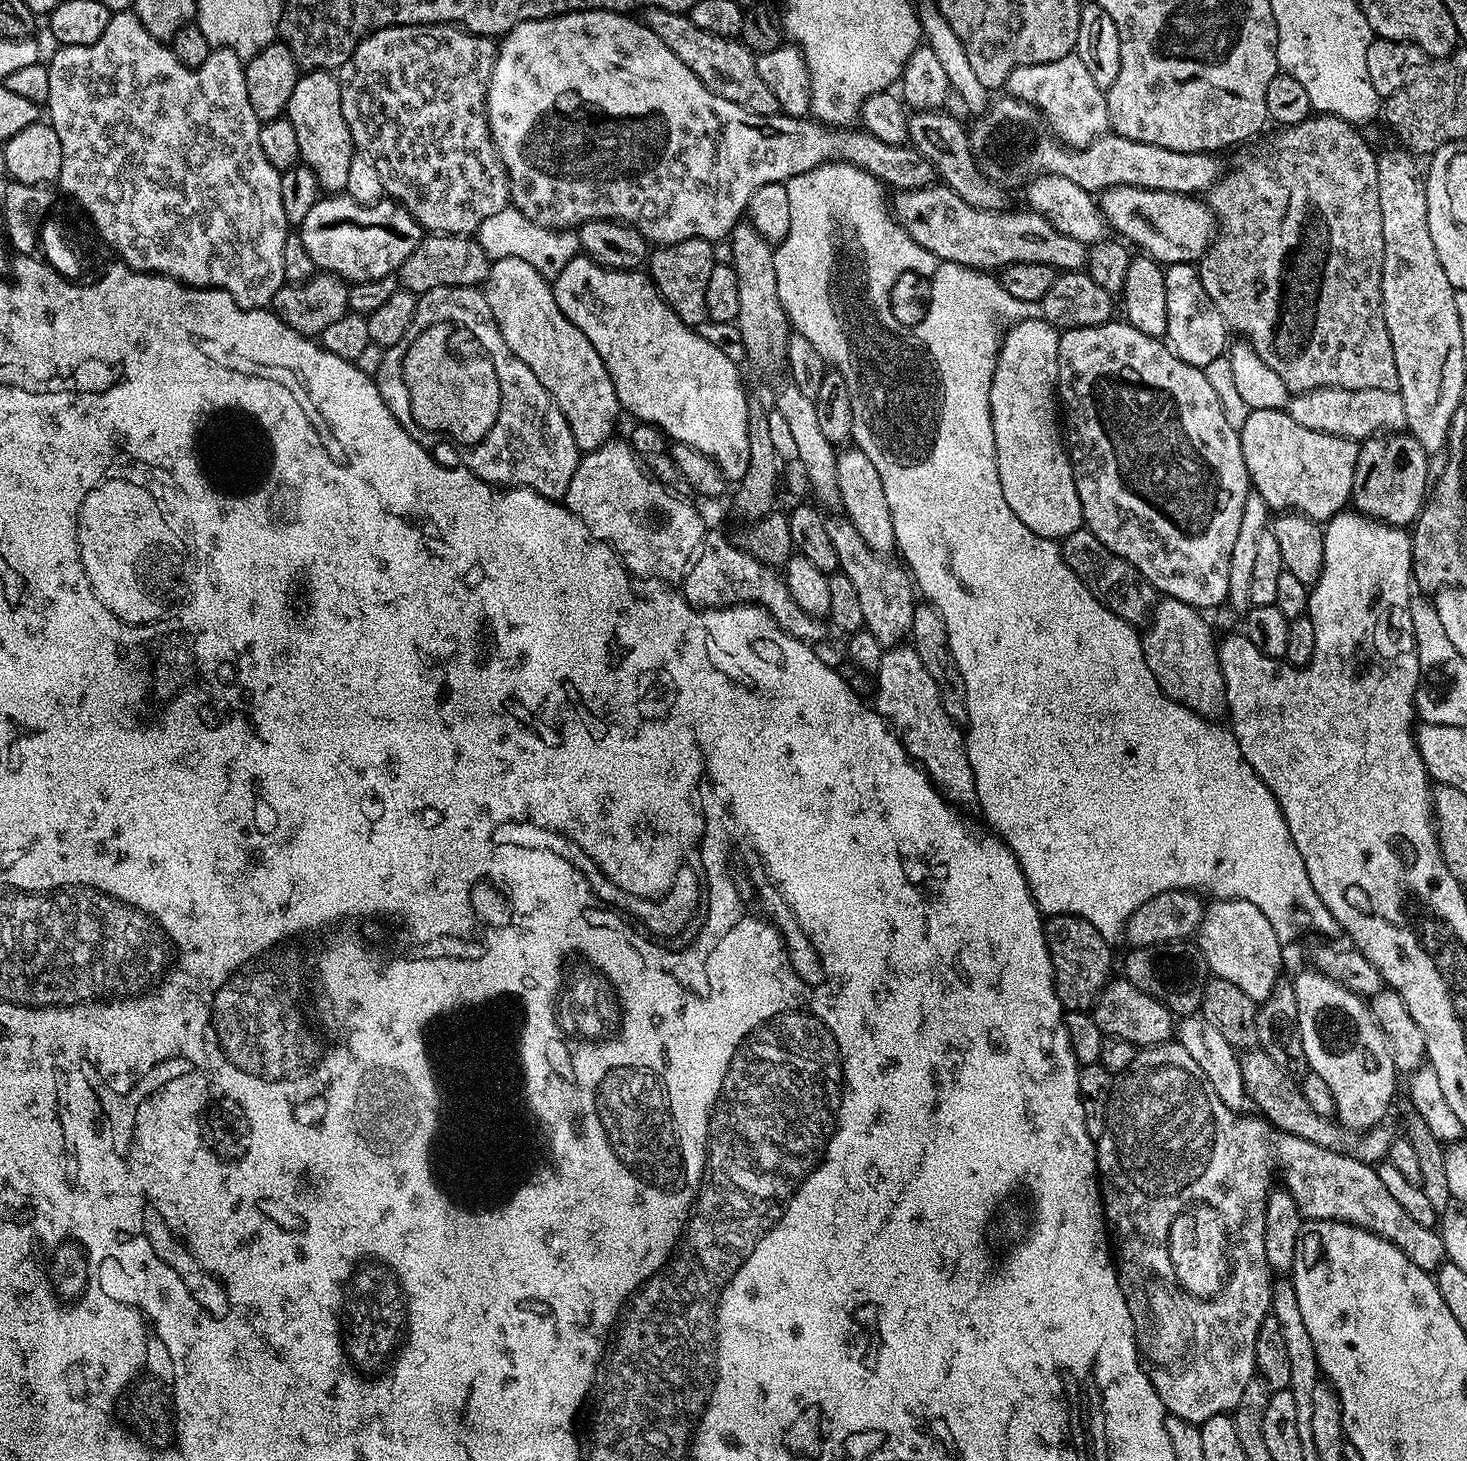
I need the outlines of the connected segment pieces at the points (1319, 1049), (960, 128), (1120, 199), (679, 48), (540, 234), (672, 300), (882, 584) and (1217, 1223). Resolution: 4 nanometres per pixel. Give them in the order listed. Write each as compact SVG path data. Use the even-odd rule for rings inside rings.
M1309 970L1309 972L1300 972L1297 976L1294 976L1294 983L1296 985L1296 997L1298 998L1298 1022L1300 1023L1300 1033L1302 1034L1302 1050L1306 1050L1306 1058L1308 1059L1310 1071L1321 1077L1330 1088L1330 1094L1333 1095L1335 1119L1343 1124L1345 1128L1353 1130L1367 1130L1373 1128L1375 1124L1379 1124L1385 1119L1384 1115L1387 1114L1388 1107L1391 1106L1392 1099L1396 1096L1396 1079L1398 1079L1398 1073L1394 1066L1392 1050L1388 1046L1388 1035L1385 1034L1380 1028L1380 1025L1376 1023L1369 1001L1363 996L1354 994L1346 986L1334 982L1334 978L1326 978L1326 974L1322 974L1315 970Z
M943 110L916 112L908 118L907 143L932 163L937 177L951 192L958 194L962 202L987 212L999 212L1005 207L1005 189L993 177L982 171L977 157L972 154L970 136L964 127L961 121L955 120Z
M1114 186L1099 193L1098 203L1105 224L1117 237L1123 238L1129 245L1137 244L1141 253L1164 266L1199 261L1218 228L1207 203L1187 192Z
M649 8L643 13L643 23L647 24L690 70L694 70L697 78L705 84L714 94L726 98L726 102L734 102L742 106L742 110L750 110L750 114L759 116L775 116L780 112L774 94L770 94L766 82L758 74L756 56L740 43L739 39L727 40L718 38L714 34L706 34L706 30L698 30L694 22L687 15L678 12L667 12L661 8Z
M511 206L486 218L486 222L482 222L480 229L474 233L474 239L480 243L489 261L522 258L522 262L530 262L530 266L534 266L534 270L538 270L538 274L542 274L542 278L549 282L555 282L558 274L562 274L568 263L582 252L579 231L538 226L538 222L530 222L526 214Z
M690 238L682 242L657 247L646 261L646 272L668 303L668 308L678 314L687 328L699 329L700 323L708 320L706 310L706 286L710 283L710 270L718 262L713 241Z
M846 518L839 519L829 519L826 531L830 534L830 542L834 542L834 550L838 550L839 571L844 572L846 578L850 578L850 582L854 582L854 587L858 589L858 603L862 605L864 628L870 634L874 634L874 638L878 638L878 642L886 650L897 647L903 641L900 639L903 636L905 639L911 633L914 622L916 604L914 599L912 600L912 592L914 596L913 581L910 579L909 573L899 563L897 563L898 565L891 564L888 558L885 558L881 553L870 550L870 546L866 546L862 534L858 534L858 530L854 530L854 526L849 520Z
M1196 1204L1176 1216L1168 1236L1176 1280L1191 1297L1211 1299L1224 1286L1230 1271L1227 1228L1216 1209Z

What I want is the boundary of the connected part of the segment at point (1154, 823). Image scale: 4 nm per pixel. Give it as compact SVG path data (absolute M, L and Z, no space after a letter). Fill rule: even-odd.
M847 162L819 164L814 170L798 174L792 180L787 181L787 186L790 194L790 234L786 234L784 241L775 245L774 248L774 270L778 274L778 298L782 298L782 306L788 311L788 323L791 331L802 334L802 338L806 338L814 346L814 350L818 350L818 354L824 360L825 365L831 366L835 371L840 372L842 378L846 380L846 390L850 394L850 406L854 410L852 440L855 447L861 448L866 454L866 458L870 458L870 462L874 462L874 470L878 470L878 478L882 478L882 490L886 490L886 503L890 506L890 518L894 522L896 548L898 552L904 555L905 561L903 560L903 563L906 565L919 595L921 592L924 595L921 597L931 604L933 608L936 608L938 614L942 614L942 622L946 622L948 645L954 654L954 662L962 674L962 682L966 682L966 706L968 707L966 747L970 758L970 766L974 770L974 778L976 779L976 804L978 808L984 811L984 816L988 819L989 826L992 827L989 829L1003 840L1006 847L1014 854L1014 858L1020 863L1022 874L1026 878L1028 888L1032 892L1034 902L1039 906L1041 913L1045 917L1081 916L1086 922L1090 922L1090 926L1094 926L1094 930L1098 930L1098 934L1102 934L1104 940L1112 942L1115 941L1115 936L1119 937L1123 933L1124 923L1128 921L1130 914L1134 914L1134 910L1138 910L1138 906L1142 906L1142 902L1150 902L1150 898L1154 898L1163 892L1182 890L1183 892L1194 892L1197 894L1209 892L1212 898L1245 900L1246 902L1254 903L1254 905L1258 906L1258 909L1262 910L1262 914L1266 916L1267 921L1274 928L1274 933L1276 933L1284 946L1294 943L1299 936L1304 936L1307 932L1333 931L1336 928L1334 914L1330 914L1330 910L1326 910L1322 898L1318 898L1314 886L1310 886L1310 874L1306 874L1306 862L1302 862L1302 854L1298 854L1298 846L1294 846L1294 842L1290 838L1290 826L1286 826L1286 818L1282 814L1274 794L1266 786L1266 782L1262 782L1262 778L1250 766L1250 762L1246 762L1246 758L1238 746L1236 735L1233 734L1231 727L1224 725L1223 728L1220 722L1213 722L1211 719L1198 715L1197 712L1190 711L1177 700L1170 699L1158 686L1154 674L1150 674L1150 666L1146 666L1146 658L1140 645L1141 633L1133 625L1127 624L1122 618L1118 618L1118 614L1106 610L1106 606L1102 606L1102 602L1098 602L1098 598L1094 598L1094 594L1090 594L1090 590L1086 590L1086 586L1080 581L1078 574L1074 574L1074 570L1070 570L1070 566L1064 561L1064 553L1057 541L1047 540L1038 534L1034 534L1034 530L1027 528L1022 522L1022 518L1018 518L1018 514L1014 514L1014 510L1010 510L1010 506L1006 506L1006 498L1002 494L1002 482L998 478L998 462L996 461L996 451L994 450L994 430L992 429L992 419L990 418L990 386L992 385L992 375L996 365L996 355L1000 353L1000 341L1002 339L1002 328L996 325L996 320L1015 322L1039 317L1040 305L1034 302L1018 302L1018 298L1010 298L1010 294L1004 292L1004 287L1000 285L1000 281L995 275L989 274L984 270L971 268L968 271L968 321L966 321L968 323L968 400L936 400L936 392L932 392L932 348L928 348L928 352L924 352L924 348L920 348L920 344L907 344L904 341L905 333L899 327L893 326L892 311L888 309L888 295L896 279L904 272L913 272L925 278L931 277L938 265L936 256L930 254L930 250L915 244L904 233L904 229L896 223L886 196L884 200L885 185L881 184L870 173L854 167L853 164Z

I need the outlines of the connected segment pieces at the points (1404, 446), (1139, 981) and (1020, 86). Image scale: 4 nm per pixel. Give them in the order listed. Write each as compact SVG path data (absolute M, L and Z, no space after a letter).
M1388 434L1383 438L1369 438L1363 441L1356 459L1351 507L1361 516L1369 516L1372 520L1380 521L1381 524L1392 524L1402 529L1415 525L1416 517L1423 510L1430 492L1428 463L1430 463L1428 453L1422 450L1420 443L1411 434Z
M1177 942L1149 948L1132 948L1129 953L1124 960L1123 975L1134 986L1138 986L1138 990L1162 1002L1162 1006L1166 1006L1177 1017L1183 1018L1201 1011L1210 971L1198 947L1188 942Z
M1075 54L1063 56L1054 62L1034 66L1018 66L1010 74L1006 85L1007 95L1026 102L1044 118L1044 123L1061 144L1078 149L1087 148L1109 131L1108 97L1090 78L1082 58Z

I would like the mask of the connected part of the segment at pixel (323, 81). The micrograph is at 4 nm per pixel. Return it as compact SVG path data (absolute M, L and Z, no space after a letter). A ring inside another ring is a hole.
M328 70L297 75L286 118L294 126L294 134L298 134L301 161L314 172L314 178L318 178L321 193L343 193L346 189L346 178L350 174L354 145L350 126L346 126L346 118L342 118L339 79Z

